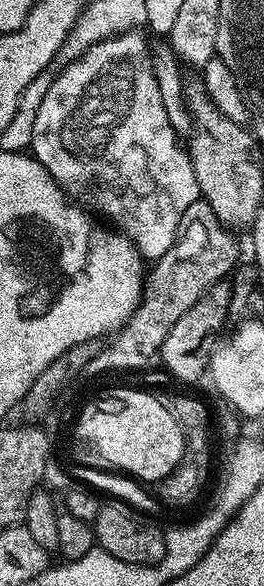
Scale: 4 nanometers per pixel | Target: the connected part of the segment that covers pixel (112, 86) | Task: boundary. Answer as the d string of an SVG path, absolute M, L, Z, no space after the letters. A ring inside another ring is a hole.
M141 31L120 33L118 37L108 37L106 41L95 43L74 61L64 66L58 77L54 76L47 87L47 95L43 95L43 103L39 103L39 115L35 115L35 127L31 135L31 156L47 170L51 179L61 188L70 202L84 207L90 214L98 213L110 221L110 226L116 227L127 238L129 245L141 255L146 262L156 263L177 234L179 219L183 219L183 211L191 207L201 197L199 183L195 179L193 165L189 162L189 154L182 147L179 138L175 135L171 123L167 123L167 111L163 111L163 95L159 95L159 83L155 83L153 74L153 58L151 56L150 42L145 42L146 34Z

